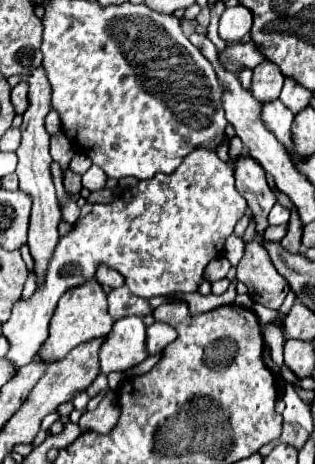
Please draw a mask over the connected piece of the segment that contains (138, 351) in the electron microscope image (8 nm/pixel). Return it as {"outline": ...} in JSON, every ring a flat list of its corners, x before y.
{"outline":[[124,317,112,325,100,347,100,371,126,371,148,357,146,327,140,317]]}

